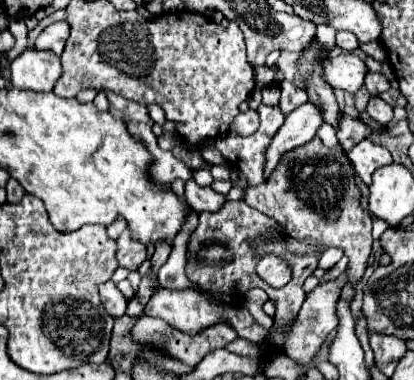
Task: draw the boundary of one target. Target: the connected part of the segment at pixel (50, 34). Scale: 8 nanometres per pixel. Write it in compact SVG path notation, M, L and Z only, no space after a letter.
M54 22L48 28L44 28L42 34L38 36L38 50L50 50L56 56L62 56L68 36L70 36L70 24Z

